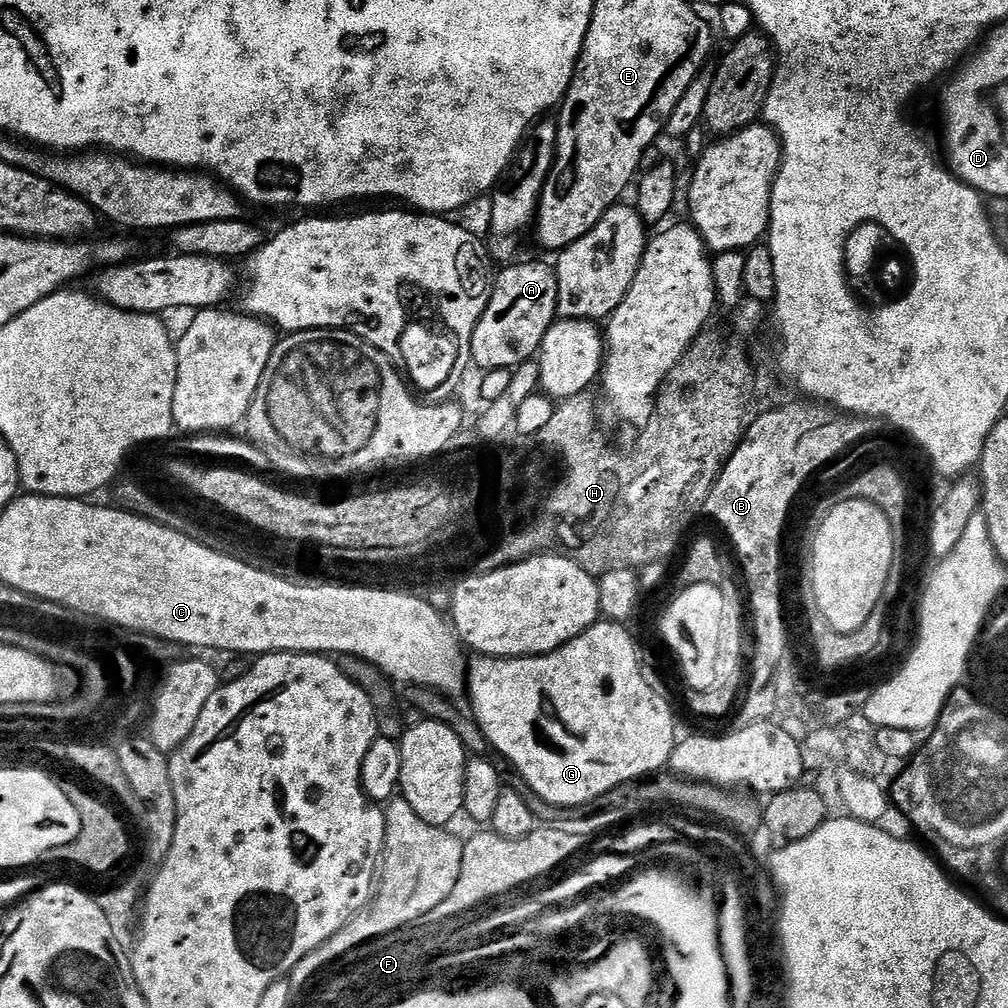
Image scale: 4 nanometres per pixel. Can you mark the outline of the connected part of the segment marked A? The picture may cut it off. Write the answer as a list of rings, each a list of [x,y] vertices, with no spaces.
[[[513,262],[499,269],[492,285],[492,297],[472,335],[472,364],[484,372],[493,372],[507,368],[515,370],[527,360],[533,359],[540,351],[540,343],[546,330],[557,319],[556,303],[560,287],[555,271],[544,264],[524,264]]]

